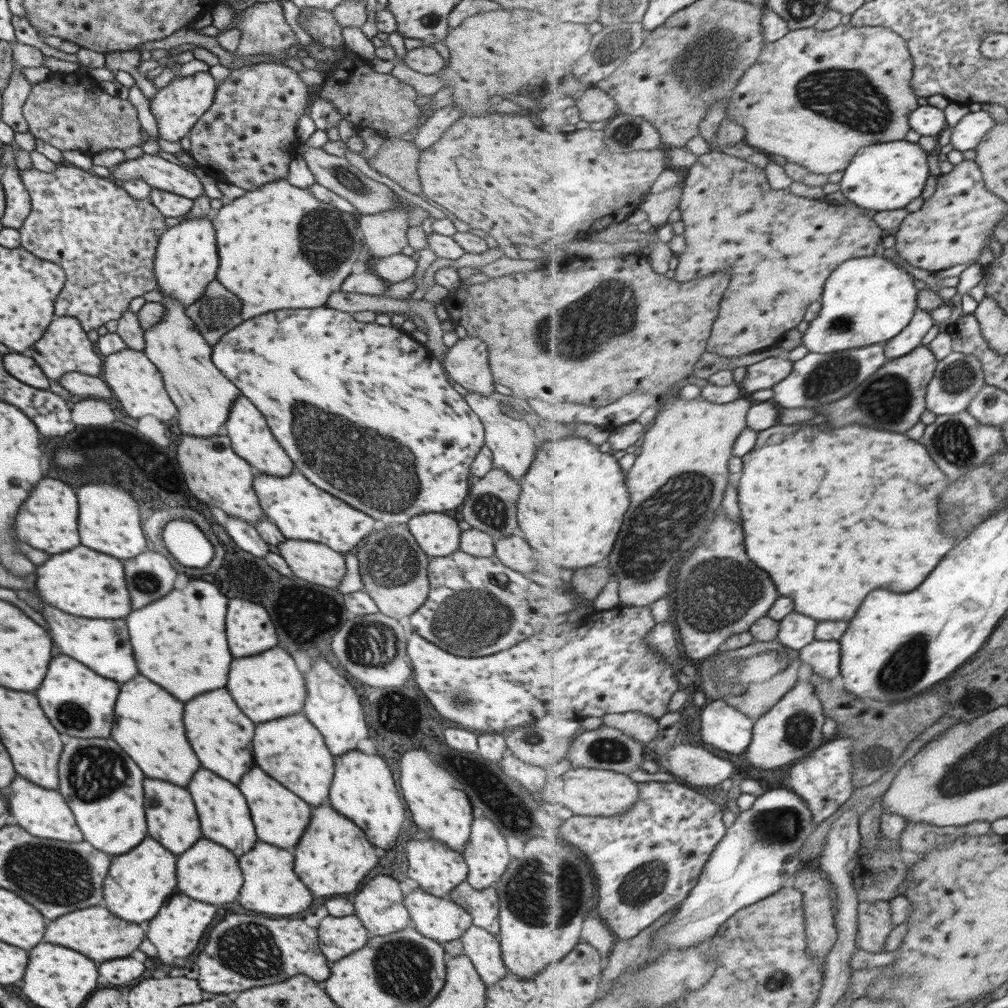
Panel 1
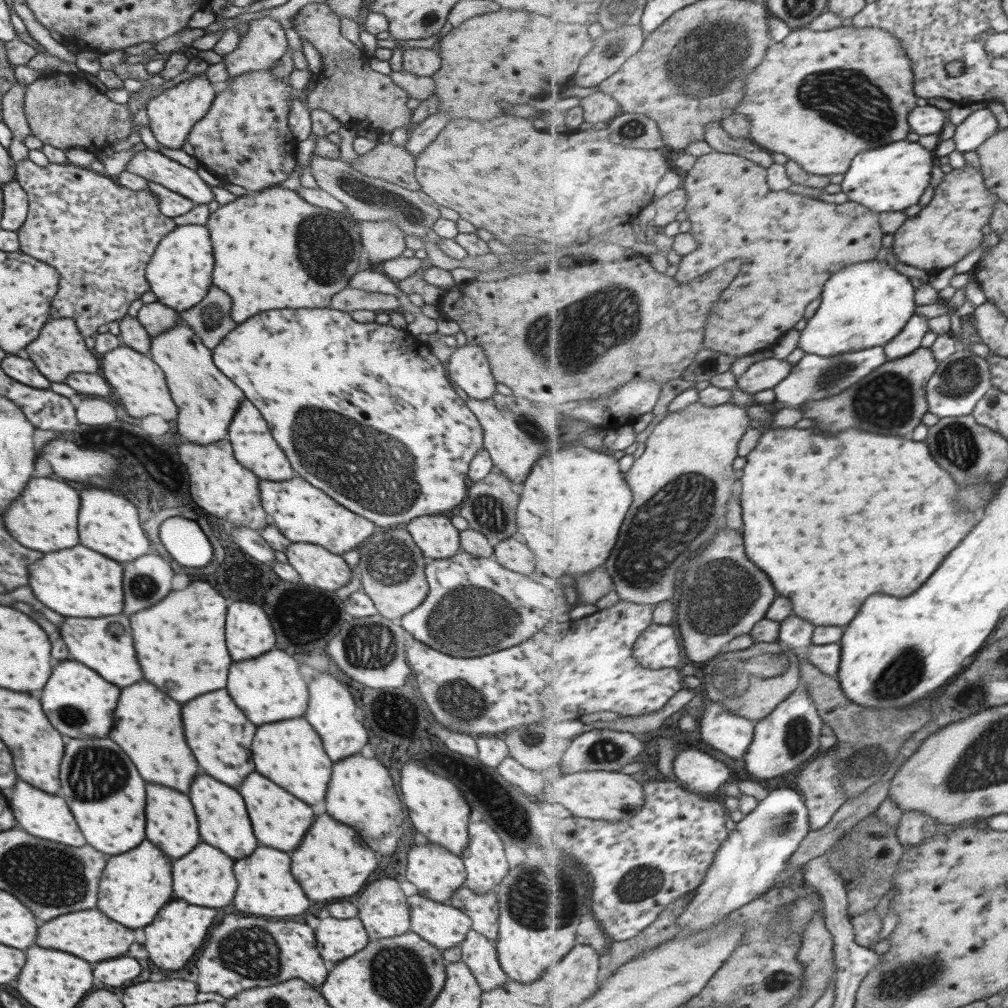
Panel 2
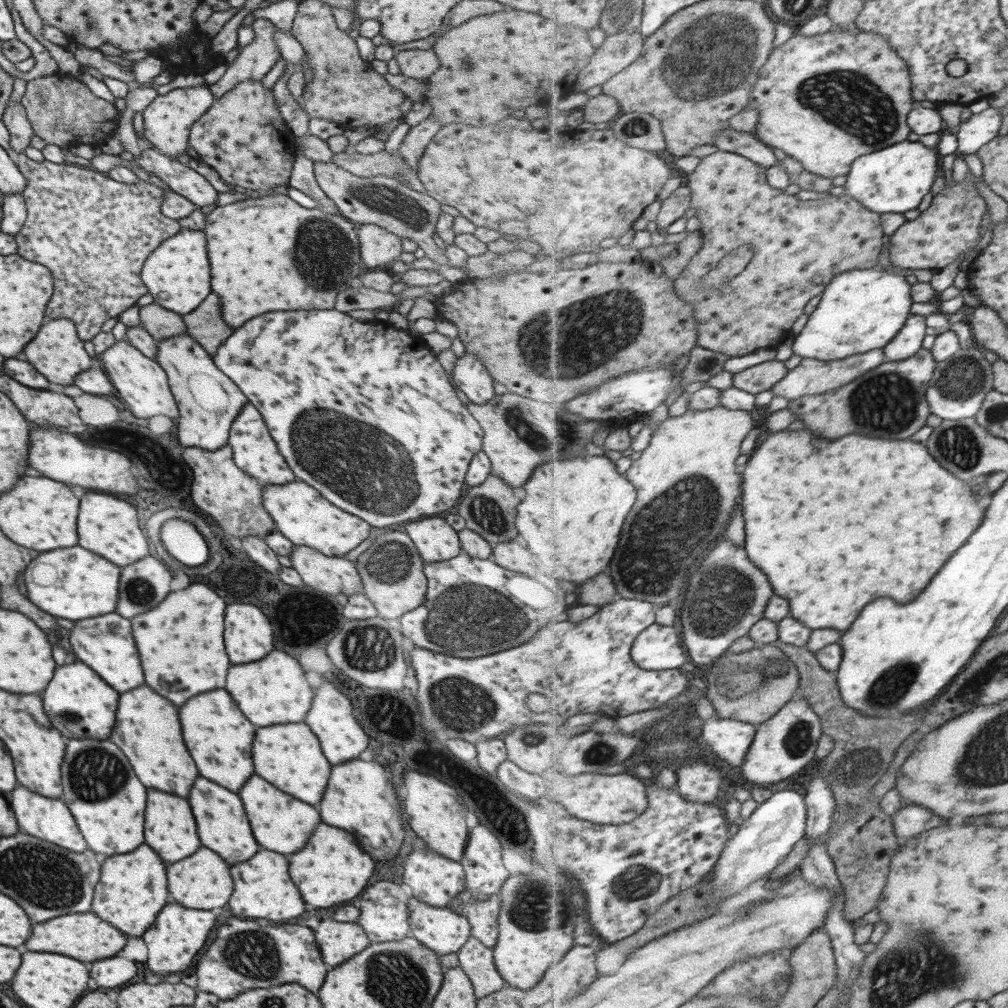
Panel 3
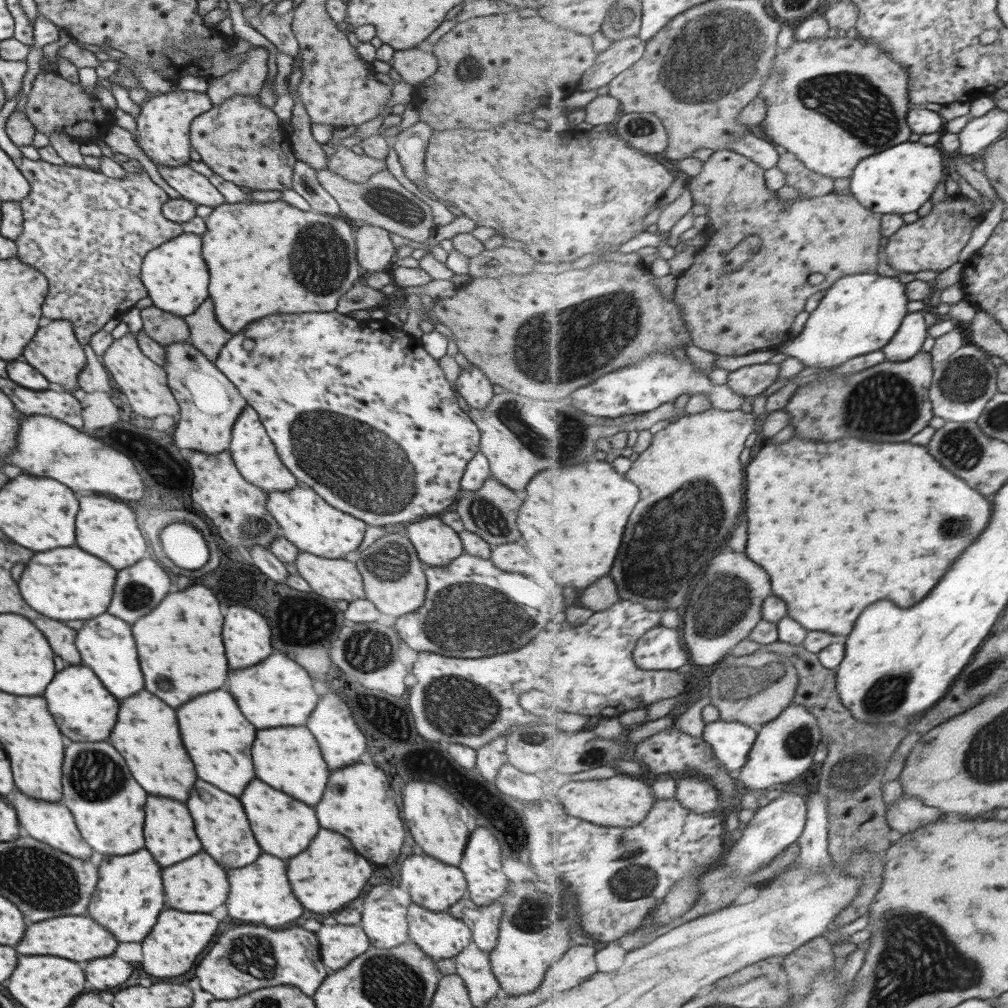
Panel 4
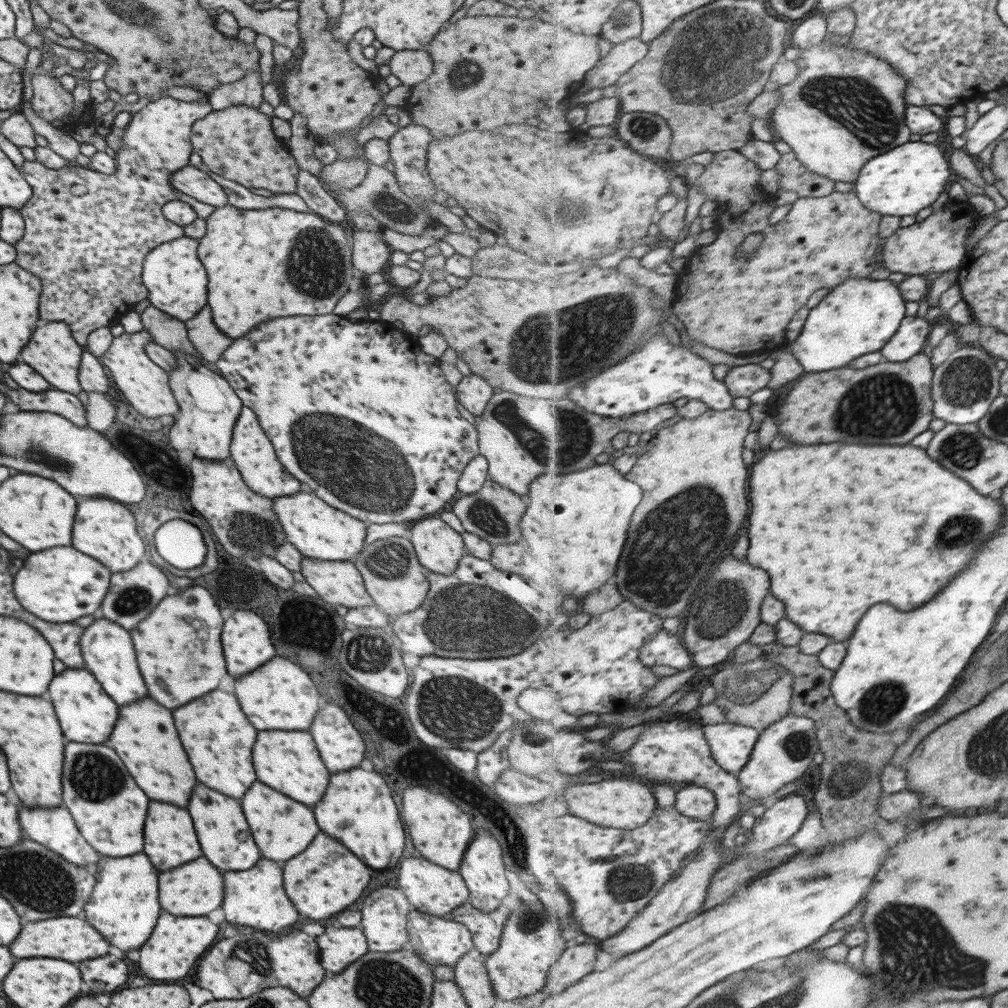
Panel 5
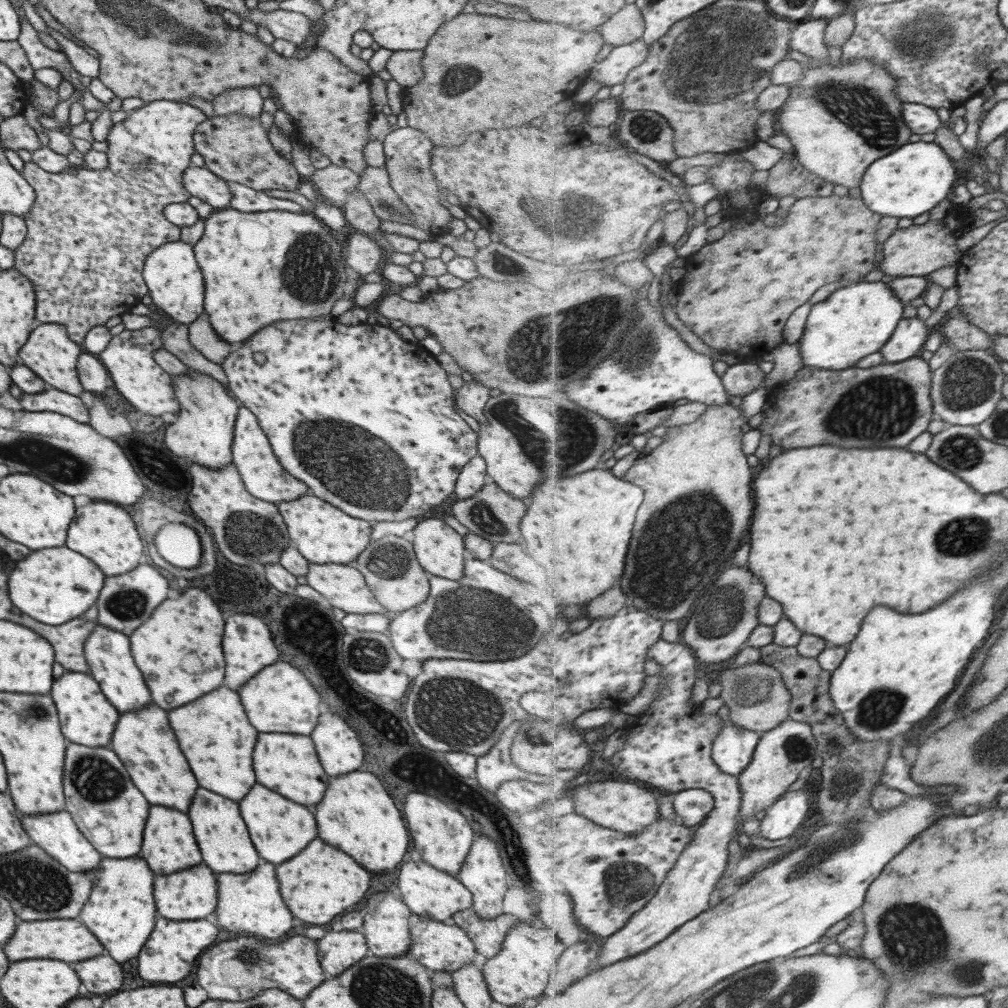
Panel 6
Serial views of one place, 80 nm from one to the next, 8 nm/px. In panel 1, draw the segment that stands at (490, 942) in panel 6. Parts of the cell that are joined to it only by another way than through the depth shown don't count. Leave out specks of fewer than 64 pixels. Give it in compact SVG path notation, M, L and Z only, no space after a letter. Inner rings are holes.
M463 879L450 890L447 898L469 913L473 926L498 934L498 896L493 886L477 890Z

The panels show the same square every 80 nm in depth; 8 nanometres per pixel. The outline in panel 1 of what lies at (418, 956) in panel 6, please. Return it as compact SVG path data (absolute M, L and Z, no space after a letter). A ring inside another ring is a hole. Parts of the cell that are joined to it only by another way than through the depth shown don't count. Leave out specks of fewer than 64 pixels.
M419 887L402 896L402 903L410 918L409 925L439 945L459 939L472 924L464 908L449 898L423 892Z

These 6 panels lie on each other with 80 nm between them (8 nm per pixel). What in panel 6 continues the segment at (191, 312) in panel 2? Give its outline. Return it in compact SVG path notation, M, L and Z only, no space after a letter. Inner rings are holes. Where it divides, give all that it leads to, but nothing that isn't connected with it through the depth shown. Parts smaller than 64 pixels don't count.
M205 312L187 325L187 330L188 342L209 362L219 365L232 351L231 345L219 340L217 334L211 330Z

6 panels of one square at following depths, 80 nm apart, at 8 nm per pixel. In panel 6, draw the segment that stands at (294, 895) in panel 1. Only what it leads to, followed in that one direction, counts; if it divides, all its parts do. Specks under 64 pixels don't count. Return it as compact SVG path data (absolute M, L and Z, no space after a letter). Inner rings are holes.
M265 862L247 874L217 874L217 908L214 911L217 912L217 924L227 932L247 932L269 940L279 940L293 922L293 916L279 896L275 868Z

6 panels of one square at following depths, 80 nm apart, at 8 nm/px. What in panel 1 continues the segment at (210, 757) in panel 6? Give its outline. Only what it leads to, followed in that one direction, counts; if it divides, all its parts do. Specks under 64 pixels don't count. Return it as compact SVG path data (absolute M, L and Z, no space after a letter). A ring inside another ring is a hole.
M225 688L205 692L201 696L195 696L183 706L183 724L185 724L185 736L197 754L201 768L207 768L215 772L217 776L229 780L231 784L237 784L237 780L253 768L251 752L251 736L253 736L253 722L247 720L235 702L229 698Z

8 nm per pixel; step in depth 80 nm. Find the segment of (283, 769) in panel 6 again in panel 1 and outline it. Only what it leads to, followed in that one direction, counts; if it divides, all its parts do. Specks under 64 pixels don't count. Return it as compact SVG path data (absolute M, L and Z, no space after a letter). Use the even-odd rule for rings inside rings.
M299 712L279 720L269 720L255 726L253 734L253 760L273 780L289 788L295 796L311 806L321 804L327 798L327 790L333 776L333 756L327 752L321 734Z

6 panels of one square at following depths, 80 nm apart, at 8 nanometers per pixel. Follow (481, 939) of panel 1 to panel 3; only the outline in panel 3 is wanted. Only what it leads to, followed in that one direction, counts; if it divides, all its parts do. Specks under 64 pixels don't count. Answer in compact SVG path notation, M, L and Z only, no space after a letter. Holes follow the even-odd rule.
M469 935L466 941L456 952L457 962L469 977L477 1000L499 990L505 982L495 968L492 950L474 936Z

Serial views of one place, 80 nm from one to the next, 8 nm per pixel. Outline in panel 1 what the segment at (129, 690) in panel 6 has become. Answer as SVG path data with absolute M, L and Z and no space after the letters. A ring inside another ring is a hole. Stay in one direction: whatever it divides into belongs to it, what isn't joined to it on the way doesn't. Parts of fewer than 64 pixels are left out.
M39 599L40 610L43 610L41 616L47 622L51 640L59 646L61 654L71 656L73 660L84 664L99 676L114 680L118 684L131 680L137 674L136 664L131 658L128 630L124 619L83 619L67 614Z

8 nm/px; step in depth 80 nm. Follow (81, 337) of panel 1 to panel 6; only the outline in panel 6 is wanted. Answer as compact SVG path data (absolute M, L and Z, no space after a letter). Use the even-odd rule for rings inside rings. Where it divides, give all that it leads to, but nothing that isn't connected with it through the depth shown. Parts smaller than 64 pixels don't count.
M42 323L29 334L18 356L21 364L32 370L48 388L80 397L83 388L76 373L76 363L82 352L83 348L69 340L61 324Z

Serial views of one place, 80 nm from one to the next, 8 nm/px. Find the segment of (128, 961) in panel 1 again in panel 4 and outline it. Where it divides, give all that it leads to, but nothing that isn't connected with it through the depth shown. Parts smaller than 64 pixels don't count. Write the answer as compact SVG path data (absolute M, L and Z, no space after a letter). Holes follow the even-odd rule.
M107 956L107 958L97 958L87 962L83 974L91 988L107 990L123 984L131 976L131 966L119 958Z

